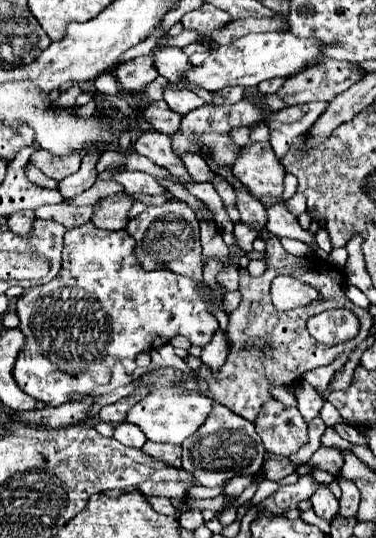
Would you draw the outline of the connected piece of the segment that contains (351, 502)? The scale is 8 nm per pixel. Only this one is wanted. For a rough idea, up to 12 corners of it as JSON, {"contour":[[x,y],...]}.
{"contour":[[335,476],[342,490],[340,516],[356,517],[360,491],[357,486]]}

